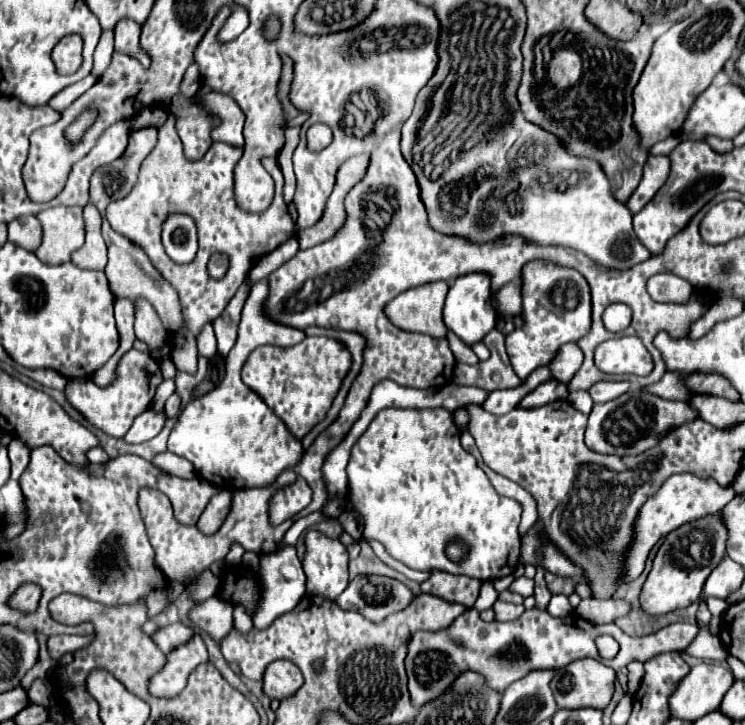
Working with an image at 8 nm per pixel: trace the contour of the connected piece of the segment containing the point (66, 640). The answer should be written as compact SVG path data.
M95 632L89 636L51 636L47 640L47 650L53 660L59 660L67 652L85 648L87 644L91 644L91 640L95 640Z

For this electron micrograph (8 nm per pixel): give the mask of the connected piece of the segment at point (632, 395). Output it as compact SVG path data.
M629 390L619 400L611 400L607 404L595 404L585 432L585 444L601 454L617 454L617 456L633 456L641 454L649 448L653 448L659 438L669 432L671 428L677 428L679 424L693 420L699 416L697 410L693 410L685 402L675 400L663 400L659 396L653 396L645 390Z

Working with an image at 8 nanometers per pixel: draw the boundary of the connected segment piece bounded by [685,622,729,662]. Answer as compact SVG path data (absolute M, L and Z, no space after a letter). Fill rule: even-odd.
M701 624L701 632L699 636L691 642L691 646L685 650L695 658L707 658L707 660L719 660L719 662L727 662L729 652L723 648L723 642L719 640L719 636L713 636L707 632L705 624Z

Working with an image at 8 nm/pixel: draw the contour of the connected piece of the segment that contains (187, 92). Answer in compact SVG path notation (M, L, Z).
M191 64L187 68L187 72L183 74L183 80L179 84L179 92L183 92L183 96L195 96L197 86L199 86L199 70L197 70L197 64Z

